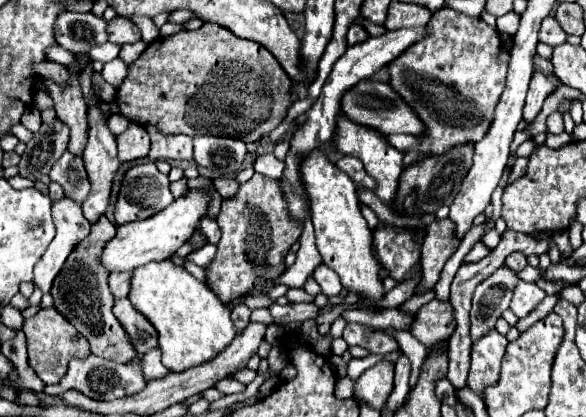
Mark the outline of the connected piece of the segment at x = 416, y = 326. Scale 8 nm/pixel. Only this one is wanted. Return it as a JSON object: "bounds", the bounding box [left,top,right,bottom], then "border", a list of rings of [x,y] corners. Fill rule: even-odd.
{"bounds":[408,298,456,348],"border":[[[436,298],[422,306],[416,314],[412,324],[408,326],[408,332],[420,340],[426,348],[432,348],[444,338],[450,338],[456,328],[452,306],[446,302],[438,302]]]}

